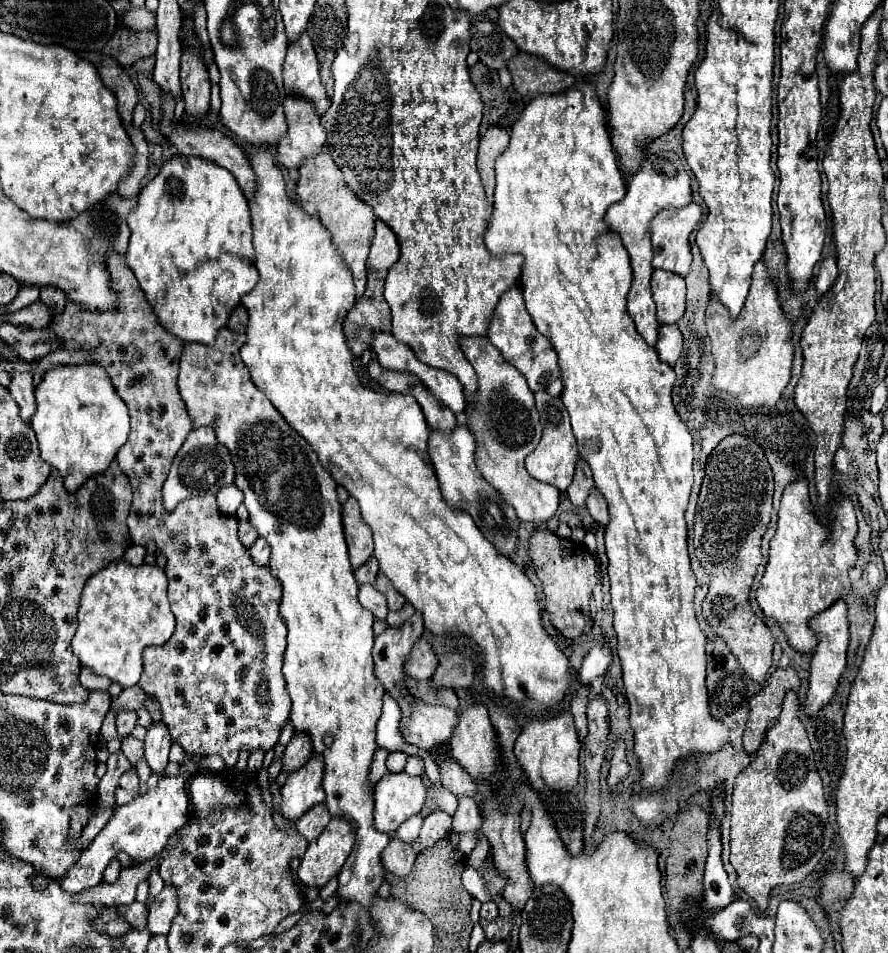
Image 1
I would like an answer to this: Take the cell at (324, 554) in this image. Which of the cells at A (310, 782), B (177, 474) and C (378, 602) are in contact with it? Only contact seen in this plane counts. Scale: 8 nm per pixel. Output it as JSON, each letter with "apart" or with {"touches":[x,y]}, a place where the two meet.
{"A":{"touches":[323,773]},"B":{"touches":[224,445]},"C":{"touches":[362,605]}}

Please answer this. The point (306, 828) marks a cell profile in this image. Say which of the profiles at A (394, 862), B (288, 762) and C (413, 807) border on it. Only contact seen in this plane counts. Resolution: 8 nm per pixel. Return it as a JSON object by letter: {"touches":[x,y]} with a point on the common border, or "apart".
{"A":"apart","B":"apart","C":"apart"}

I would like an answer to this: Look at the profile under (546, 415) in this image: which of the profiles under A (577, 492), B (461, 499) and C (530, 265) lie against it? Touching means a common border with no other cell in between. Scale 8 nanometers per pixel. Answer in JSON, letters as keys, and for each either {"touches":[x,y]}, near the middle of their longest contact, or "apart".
{"A":{"touches":[572,476]},"B":"apart","C":{"touches":[571,426]}}

